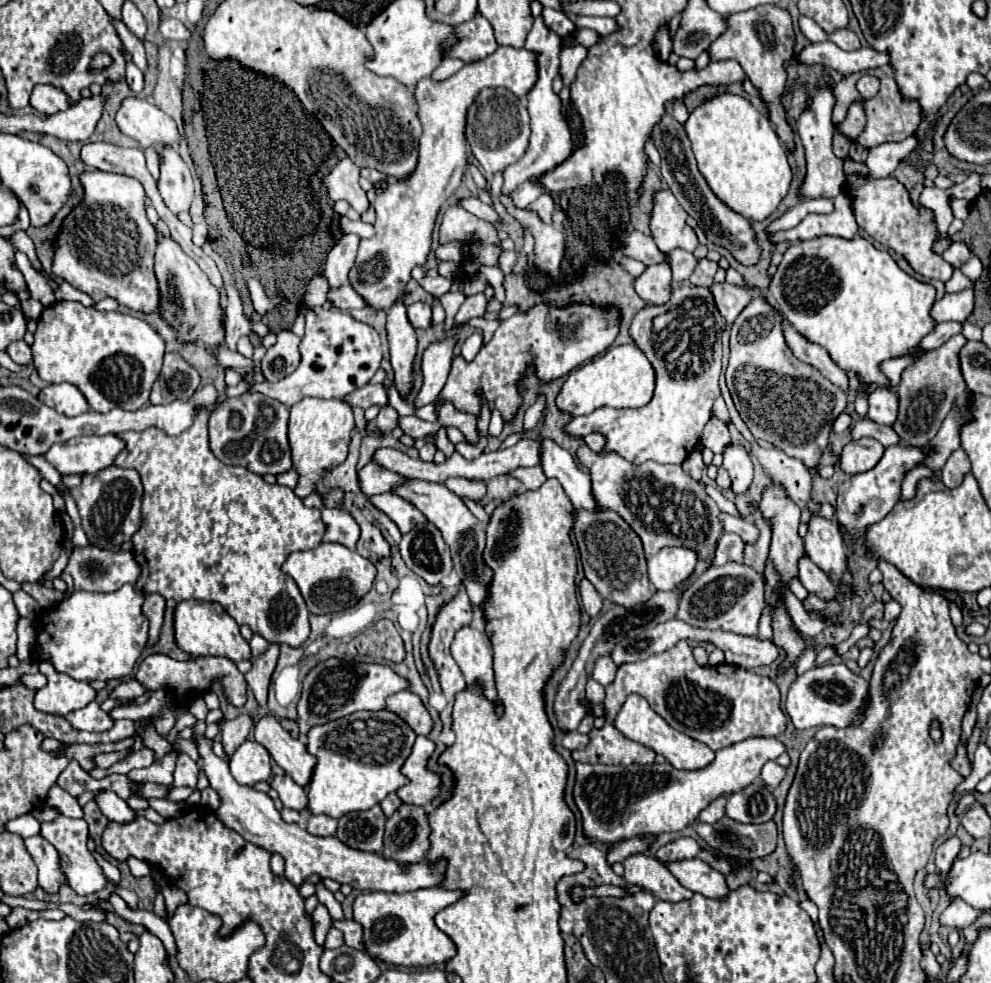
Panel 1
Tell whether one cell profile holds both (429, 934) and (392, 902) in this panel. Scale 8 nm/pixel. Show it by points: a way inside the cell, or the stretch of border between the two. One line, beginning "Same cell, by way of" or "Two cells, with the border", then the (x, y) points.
Same cell, by way of (427, 929)

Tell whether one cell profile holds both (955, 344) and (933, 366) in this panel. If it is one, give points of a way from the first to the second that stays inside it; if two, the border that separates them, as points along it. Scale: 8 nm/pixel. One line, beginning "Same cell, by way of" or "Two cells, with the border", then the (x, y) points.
Same cell, by way of (940, 364)

